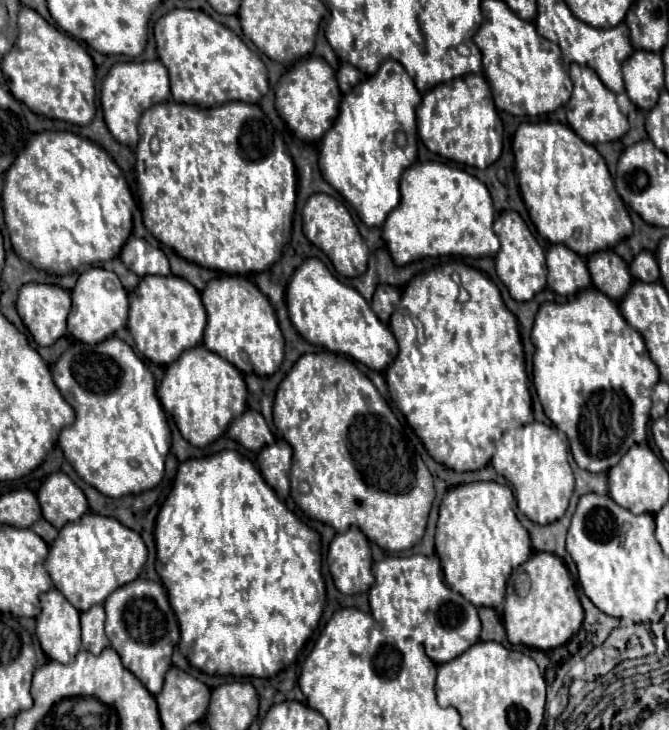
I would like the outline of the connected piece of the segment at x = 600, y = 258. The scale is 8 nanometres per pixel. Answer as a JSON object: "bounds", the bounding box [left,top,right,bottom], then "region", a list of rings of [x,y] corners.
{"bounds":[586,250,632,302],"region":[[[602,250],[598,254],[592,254],[588,256],[586,264],[592,276],[592,286],[596,290],[602,290],[602,294],[606,294],[614,302],[620,302],[626,296],[632,278],[628,266],[614,250]]]}

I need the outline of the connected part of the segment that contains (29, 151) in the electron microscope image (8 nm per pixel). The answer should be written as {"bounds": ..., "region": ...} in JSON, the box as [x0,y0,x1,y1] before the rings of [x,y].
{"bounds":[2,130,134,276],"region":[[[52,130],[32,136],[6,172],[2,206],[14,252],[28,266],[54,276],[66,276],[80,266],[92,266],[116,258],[126,244],[126,238],[132,234],[134,198],[122,170],[104,148],[72,132]]]}

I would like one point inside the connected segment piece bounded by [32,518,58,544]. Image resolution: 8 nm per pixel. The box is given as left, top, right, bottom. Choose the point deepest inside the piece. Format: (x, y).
(43, 528)

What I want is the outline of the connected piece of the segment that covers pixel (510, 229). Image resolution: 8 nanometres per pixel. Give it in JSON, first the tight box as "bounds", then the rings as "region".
{"bounds":[494,212,546,302],"region":[[[502,212],[494,222],[494,232],[500,240],[500,250],[496,254],[496,274],[508,288],[510,296],[518,302],[532,300],[540,290],[546,288],[546,260],[544,250],[538,240],[528,230],[526,222],[518,212]]]}

